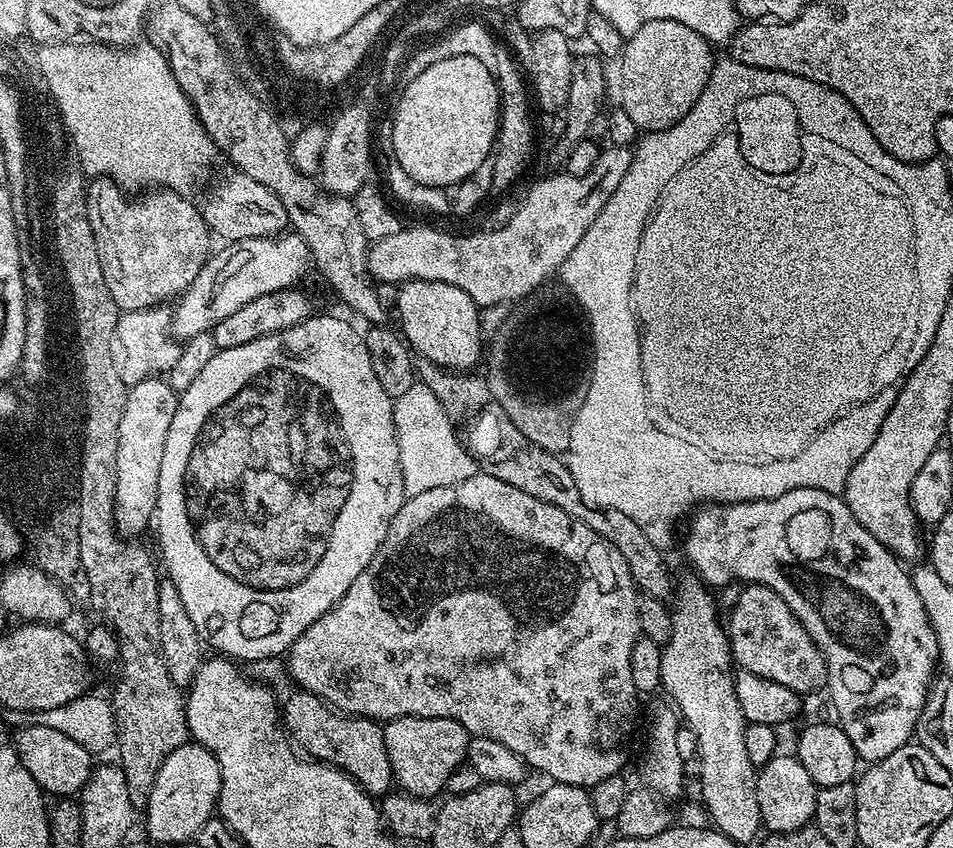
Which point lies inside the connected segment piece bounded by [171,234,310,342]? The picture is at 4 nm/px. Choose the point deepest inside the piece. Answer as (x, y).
(245, 269)

